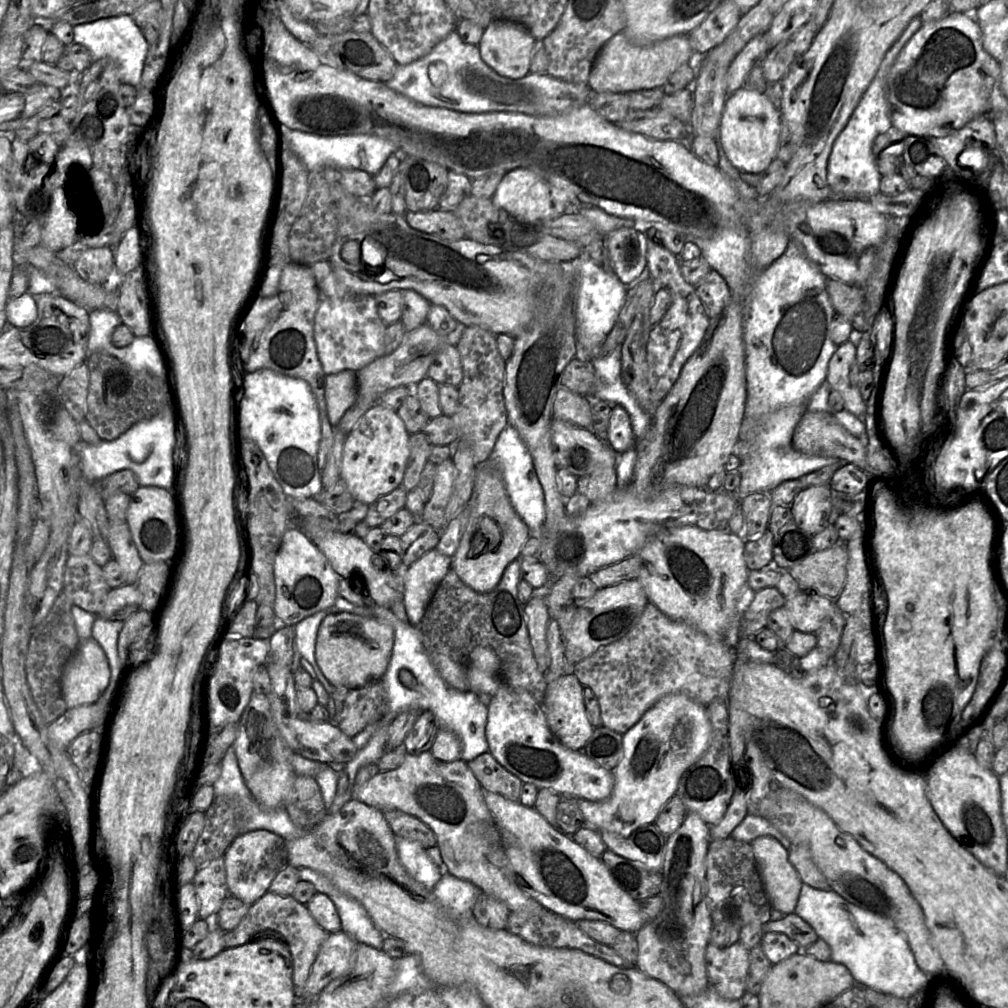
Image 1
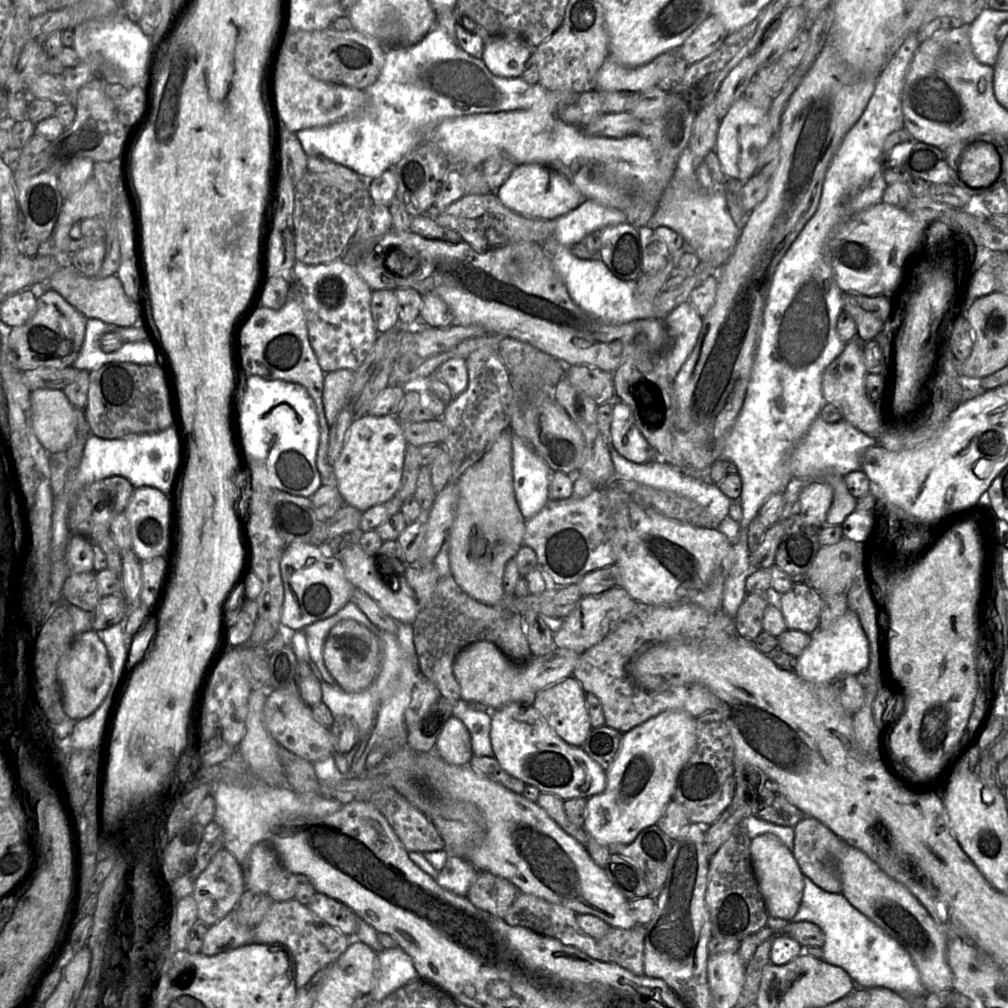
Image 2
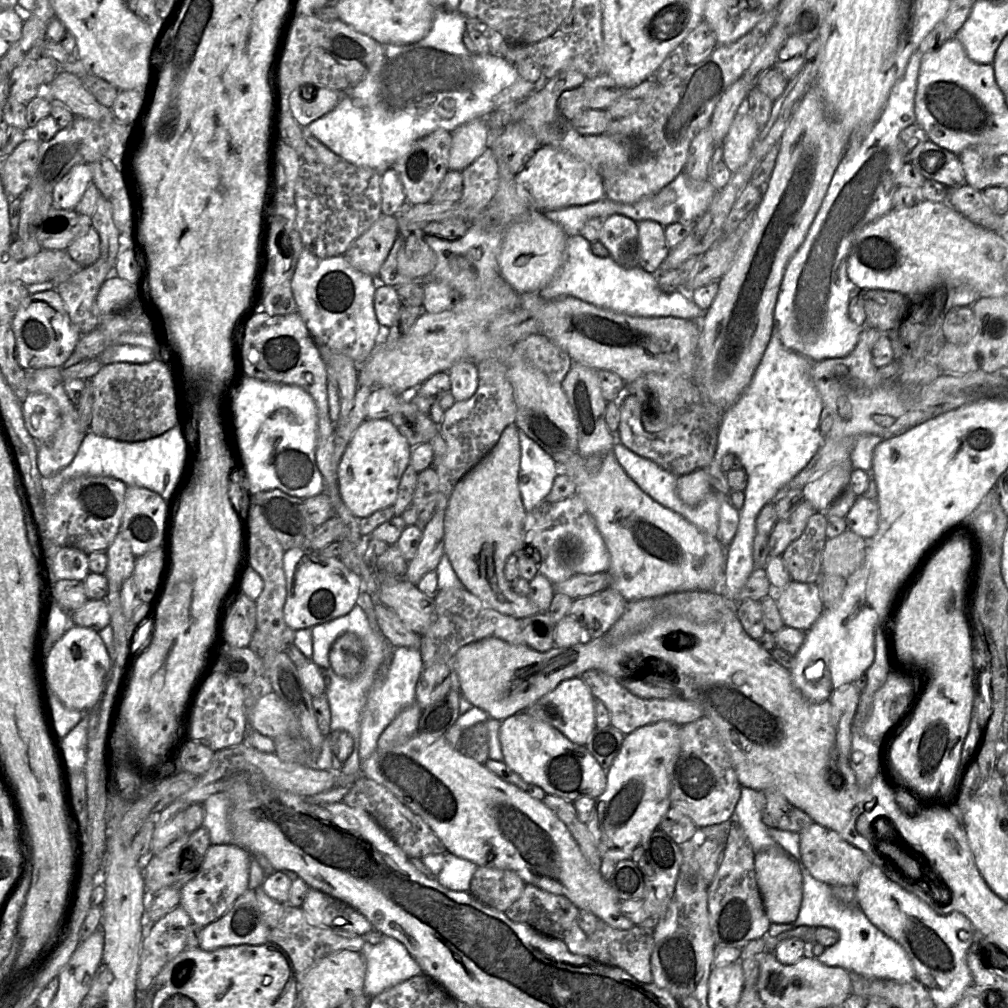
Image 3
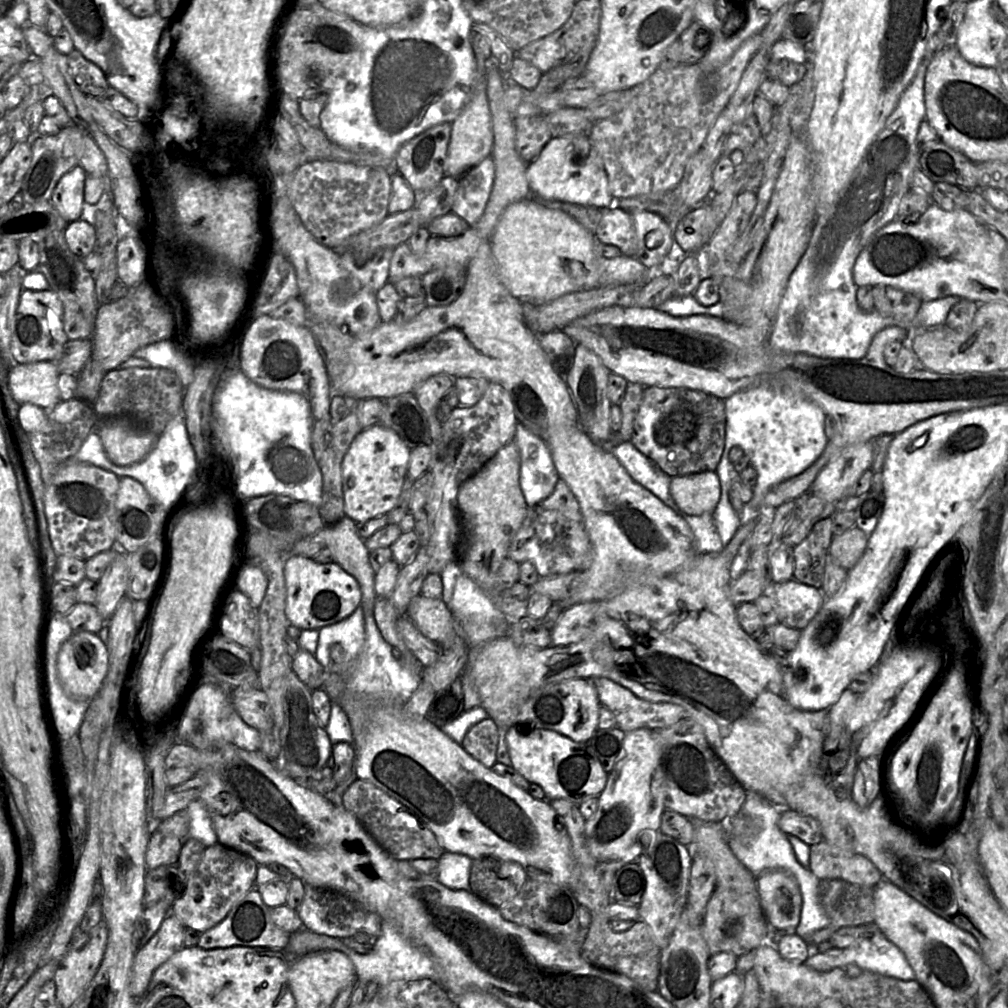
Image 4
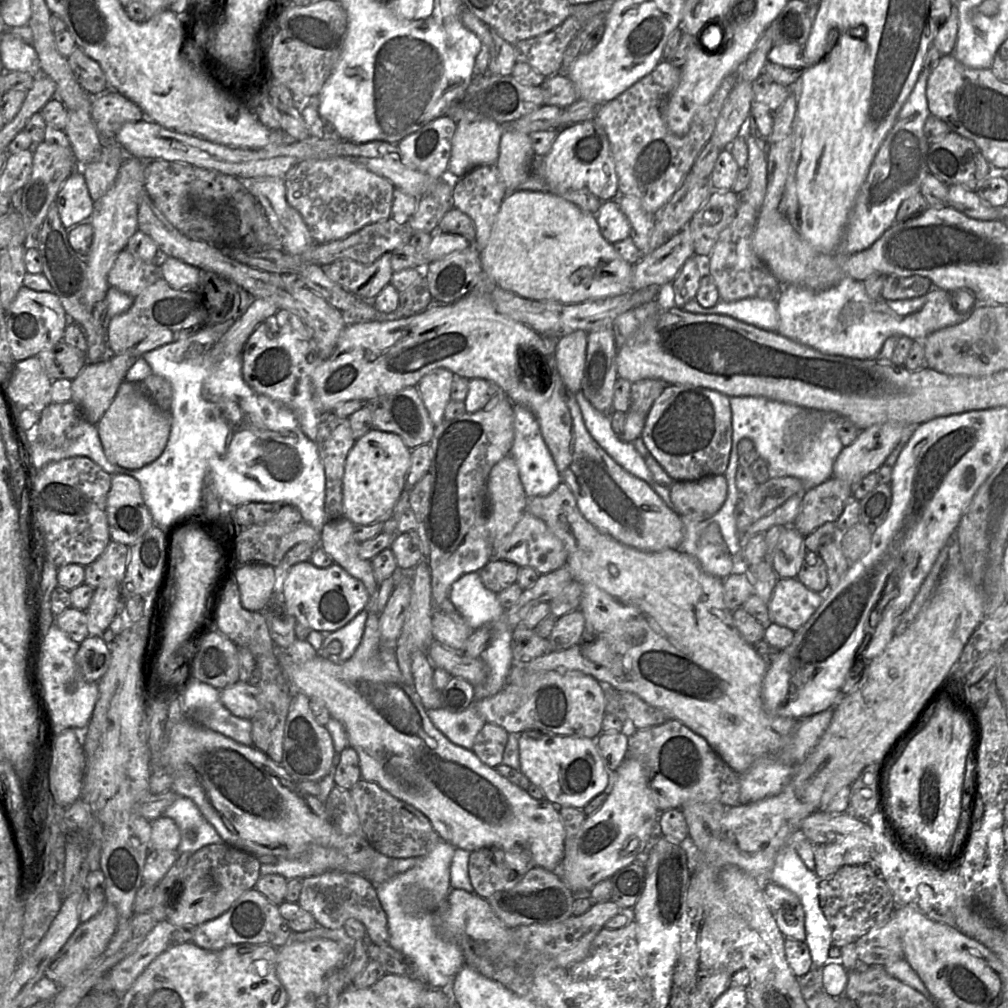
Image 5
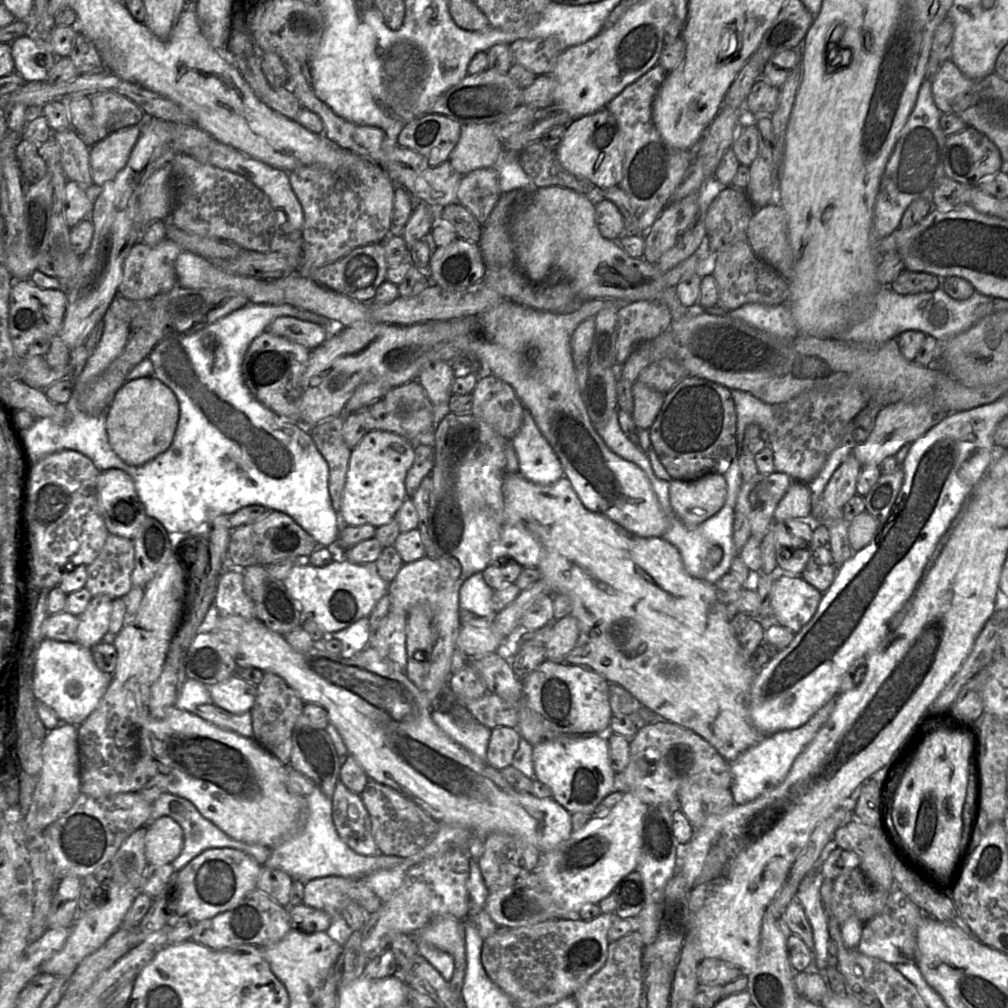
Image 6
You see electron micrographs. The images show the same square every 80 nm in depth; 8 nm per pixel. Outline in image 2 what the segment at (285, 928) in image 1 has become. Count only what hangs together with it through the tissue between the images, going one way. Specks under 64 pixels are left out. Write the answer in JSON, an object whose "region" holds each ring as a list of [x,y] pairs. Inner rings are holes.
{"region":[[[295,899],[273,902],[261,922],[252,927],[252,942],[280,943],[288,948],[294,961],[295,984],[298,990],[318,971],[334,963],[353,940],[357,939],[331,927]]]}

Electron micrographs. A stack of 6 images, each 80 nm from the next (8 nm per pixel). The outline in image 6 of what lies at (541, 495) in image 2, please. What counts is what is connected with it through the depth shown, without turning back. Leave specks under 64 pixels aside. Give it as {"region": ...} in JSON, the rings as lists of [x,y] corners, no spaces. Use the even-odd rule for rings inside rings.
{"region":[[[525,407],[521,427],[511,444],[517,455],[518,472],[527,480],[548,485],[564,476],[558,456]]]}

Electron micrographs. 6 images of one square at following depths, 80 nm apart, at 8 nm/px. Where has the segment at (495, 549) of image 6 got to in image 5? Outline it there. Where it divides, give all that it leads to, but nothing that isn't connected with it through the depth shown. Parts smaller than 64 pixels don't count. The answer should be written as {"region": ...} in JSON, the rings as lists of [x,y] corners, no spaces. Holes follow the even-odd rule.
{"region":[[[525,512],[510,534],[497,547],[492,559],[511,561],[519,567],[529,566],[542,575],[564,567],[567,558],[568,553],[562,541],[546,523],[533,514]]]}

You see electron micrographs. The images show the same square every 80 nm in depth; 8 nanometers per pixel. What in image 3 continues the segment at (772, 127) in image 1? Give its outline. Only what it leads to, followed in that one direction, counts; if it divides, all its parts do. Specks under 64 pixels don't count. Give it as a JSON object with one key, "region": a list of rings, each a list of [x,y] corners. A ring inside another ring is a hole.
{"region":[[[745,106],[738,110],[727,135],[719,144],[723,149],[723,161],[732,174],[748,160],[760,129]]]}

